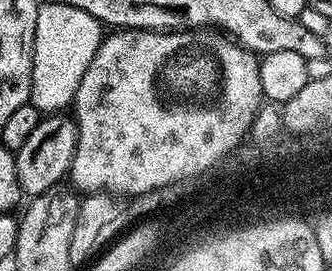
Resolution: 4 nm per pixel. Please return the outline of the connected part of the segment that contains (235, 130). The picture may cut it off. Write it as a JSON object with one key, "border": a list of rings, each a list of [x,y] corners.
{"border":[[[209,28],[174,30],[172,32],[114,29],[112,32],[106,33],[102,37],[91,64],[87,64],[87,72],[83,72],[83,80],[79,80],[79,92],[75,92],[73,97],[71,117],[77,124],[77,147],[67,175],[68,181],[73,181],[72,185],[85,194],[104,192],[114,196],[122,196],[121,194],[134,196],[151,192],[152,189],[163,188],[164,185],[175,184],[177,181],[196,179],[197,174],[203,173],[204,170],[212,171],[222,157],[232,153],[233,149],[242,142],[246,130],[254,121],[253,113],[256,112],[257,105],[262,105],[263,99],[259,88],[259,72],[257,71],[258,61],[258,55],[238,46],[226,35],[214,32]]]}

